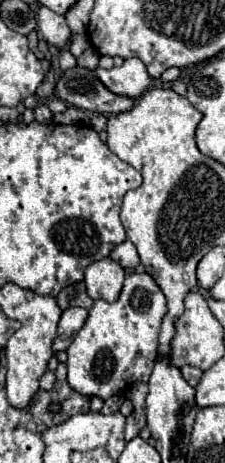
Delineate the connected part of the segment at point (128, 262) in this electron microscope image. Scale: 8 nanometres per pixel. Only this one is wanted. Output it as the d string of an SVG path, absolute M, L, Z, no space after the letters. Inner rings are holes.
M122 241L112 253L110 253L110 257L116 261L116 263L120 263L124 269L134 269L138 263L140 263L140 257L138 257L138 251L136 251L136 247L134 247L134 243L132 241Z

